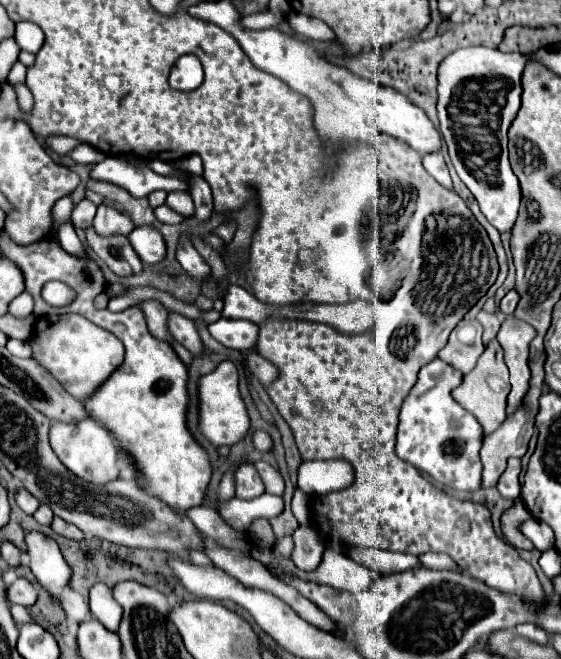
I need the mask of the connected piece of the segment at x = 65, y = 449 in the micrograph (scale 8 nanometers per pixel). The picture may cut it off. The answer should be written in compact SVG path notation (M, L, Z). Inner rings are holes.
M92 418L78 420L74 424L62 424L62 422L52 422L50 426L50 446L60 458L60 462L78 478L92 482L92 484L106 484L114 478L118 478L118 468L116 468L116 456L118 448L114 446L112 436L108 434L106 428L102 428L98 422Z

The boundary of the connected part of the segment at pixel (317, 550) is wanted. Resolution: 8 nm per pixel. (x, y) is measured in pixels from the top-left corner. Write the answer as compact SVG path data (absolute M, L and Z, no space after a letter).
M298 528L298 536L292 536L292 540L294 540L292 562L300 570L314 570L322 560L322 538L318 536L318 532L310 528Z

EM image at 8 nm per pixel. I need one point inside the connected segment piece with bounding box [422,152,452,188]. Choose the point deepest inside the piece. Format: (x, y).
(434, 163)

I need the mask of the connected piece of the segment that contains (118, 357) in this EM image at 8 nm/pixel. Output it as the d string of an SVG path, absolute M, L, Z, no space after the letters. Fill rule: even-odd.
M64 314L58 316L56 322L52 322L48 316L36 318L30 346L34 350L32 358L38 360L38 364L44 364L46 370L62 384L62 388L66 388L66 392L78 400L88 398L124 360L122 342L80 314Z

